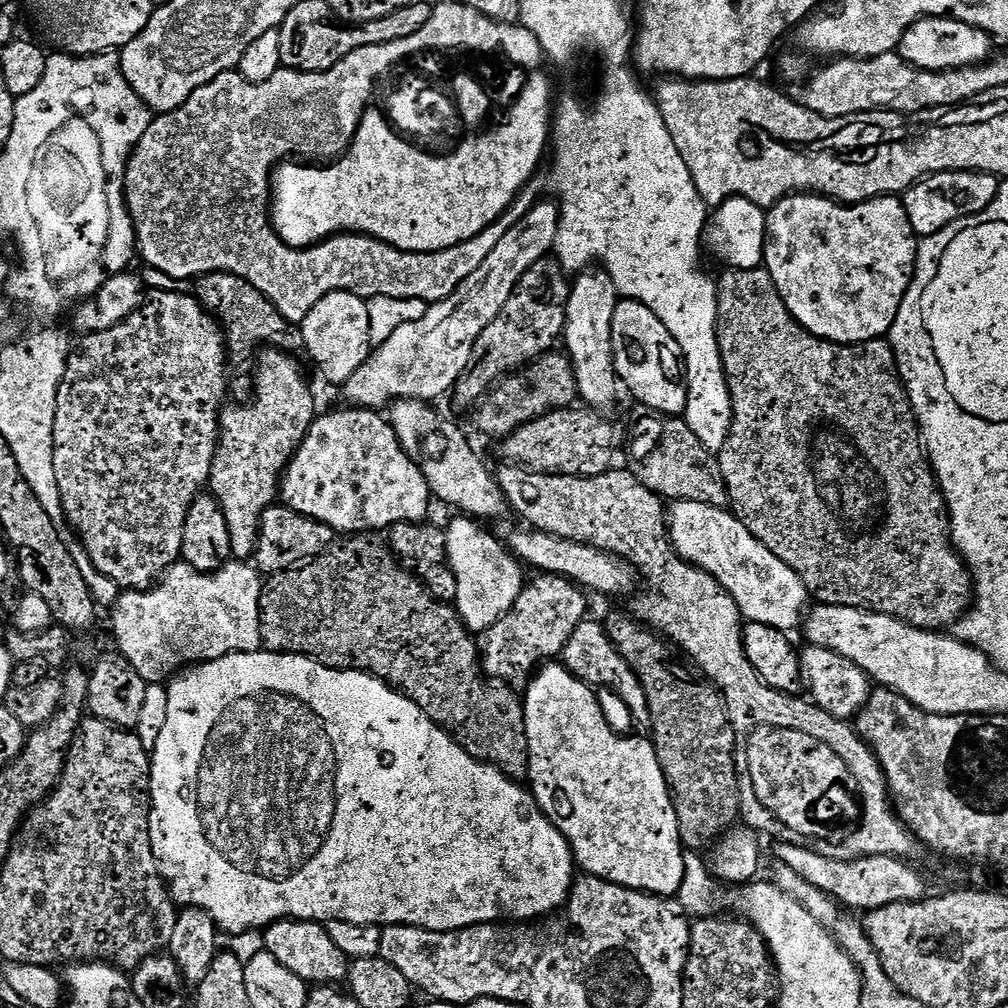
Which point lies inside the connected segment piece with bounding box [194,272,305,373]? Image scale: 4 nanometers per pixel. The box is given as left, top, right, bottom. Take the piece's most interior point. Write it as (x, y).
(248, 318)

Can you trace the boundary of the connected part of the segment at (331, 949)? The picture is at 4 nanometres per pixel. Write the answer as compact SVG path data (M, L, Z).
M275 920L263 929L264 950L274 954L290 974L298 974L309 986L340 986L347 981L350 961L338 950L327 927L315 920Z

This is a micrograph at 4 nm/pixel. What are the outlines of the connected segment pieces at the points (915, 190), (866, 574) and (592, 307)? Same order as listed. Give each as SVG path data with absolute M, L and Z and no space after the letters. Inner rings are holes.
M935 172L903 193L904 209L917 237L938 234L950 222L978 214L994 202L1001 181L989 172Z
M737 268L725 273L718 280L716 311L719 315L716 318L716 335L720 338L720 360L724 363L724 376L732 395L732 428L728 432L724 449L718 453L718 459L722 478L728 487L731 511L743 522L746 530L750 530L750 534L754 534L754 538L766 546L766 550L773 552L798 574L804 588L819 603L880 612L883 616L905 620L915 628L944 630L947 624L948 627L955 625L974 603L972 574L952 543L948 503L944 501L944 493L940 490L940 484L936 481L936 475L922 447L922 433L916 423L912 403L908 401L908 393L904 391L904 379L900 376L900 367L896 364L891 343L881 338L865 344L835 344L818 338L806 331L790 314L767 268Z
M593 266L577 275L575 277L574 283L571 285L570 291L568 293L568 305L566 306L566 322L564 323L564 334L562 337L562 344L565 344L568 349L566 349L567 355L570 357L572 366L576 371L576 390L579 396L579 399L583 401L589 409L592 410L604 410L600 408L608 408L616 400L616 384L618 388L618 377L616 374L616 356L612 352L612 327L614 326L614 310L616 309L618 303L618 293L614 282L610 274L604 271L603 268L599 266Z

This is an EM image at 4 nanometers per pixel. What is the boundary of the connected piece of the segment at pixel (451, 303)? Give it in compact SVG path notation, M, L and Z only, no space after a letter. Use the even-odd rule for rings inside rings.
M537 203L494 246L486 262L450 294L450 298L429 303L418 322L398 326L394 334L379 345L363 366L342 385L349 405L384 410L397 400L436 402L439 396L453 391L463 372L473 363L472 351L478 338L510 302L510 294L534 262L545 259L555 249L560 225L560 205Z

